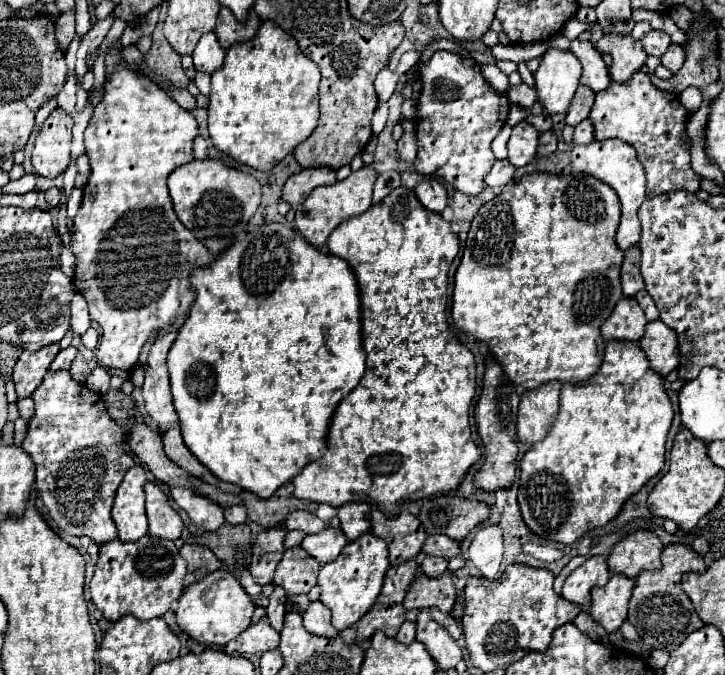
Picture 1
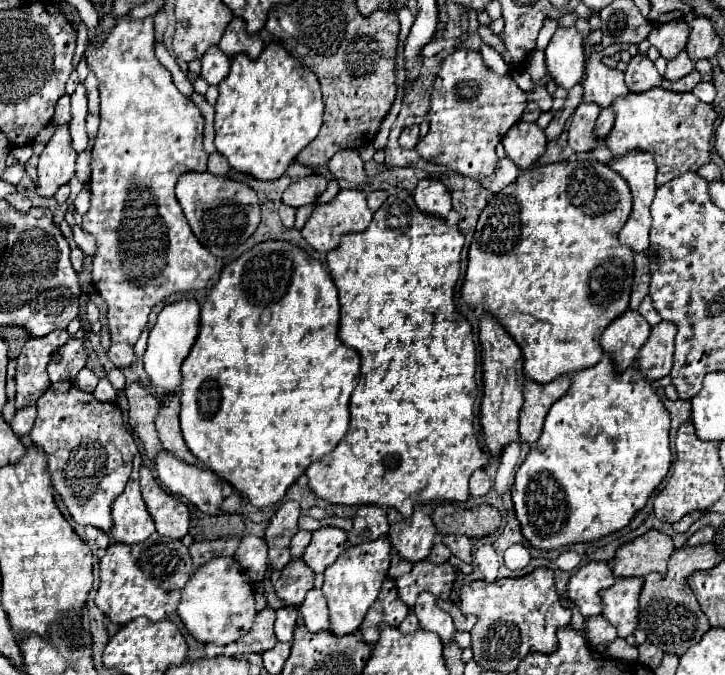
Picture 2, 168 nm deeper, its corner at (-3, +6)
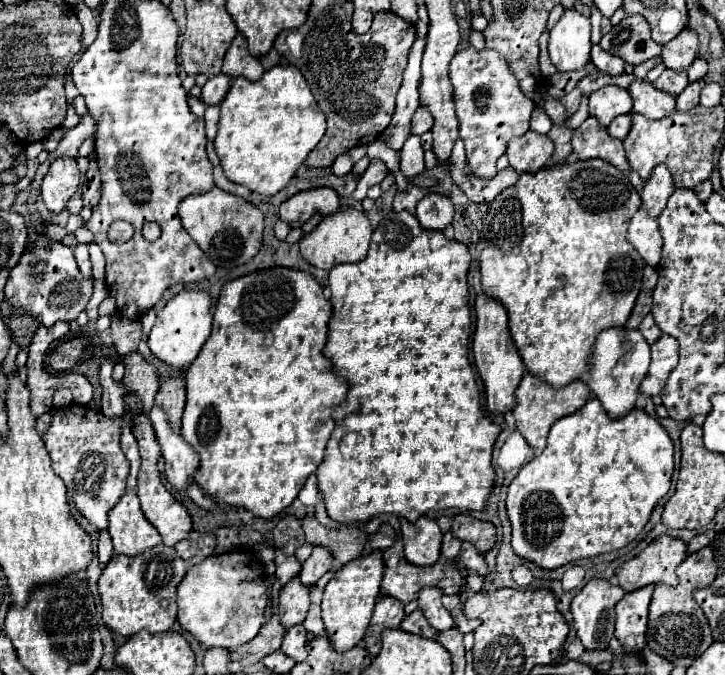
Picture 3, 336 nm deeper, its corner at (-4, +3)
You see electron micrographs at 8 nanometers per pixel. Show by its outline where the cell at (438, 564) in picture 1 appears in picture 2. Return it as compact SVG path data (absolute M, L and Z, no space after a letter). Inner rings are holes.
M437 540L437 542L433 544L431 554L427 556L427 560L429 560L429 562L435 562L435 564L441 564L441 562L447 562L449 556L451 556L449 548L445 548L445 544L441 544L441 540Z

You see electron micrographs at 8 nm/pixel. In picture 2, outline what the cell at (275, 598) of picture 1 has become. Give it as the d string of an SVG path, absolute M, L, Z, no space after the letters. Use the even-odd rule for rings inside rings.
M279 608L275 620L275 634L279 642L293 640L293 628L297 624L297 608Z

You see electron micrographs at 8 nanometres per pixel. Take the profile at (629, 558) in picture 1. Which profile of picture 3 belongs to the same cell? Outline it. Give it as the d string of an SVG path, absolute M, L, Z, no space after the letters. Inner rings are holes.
M660 535L640 555L618 567L618 585L630 593L650 583L678 585L676 567L686 559L688 549L682 539Z

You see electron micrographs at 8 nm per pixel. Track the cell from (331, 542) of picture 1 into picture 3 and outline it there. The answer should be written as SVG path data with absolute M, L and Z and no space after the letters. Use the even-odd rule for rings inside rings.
M314 547L312 555L302 563L300 581L302 581L306 587L312 587L330 567L332 567L330 551L326 551L324 547Z

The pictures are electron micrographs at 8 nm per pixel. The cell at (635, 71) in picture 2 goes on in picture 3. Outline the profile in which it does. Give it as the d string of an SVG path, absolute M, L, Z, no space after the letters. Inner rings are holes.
M636 79L630 87L630 95L634 99L634 113L648 119L662 119L676 109L676 97L654 89L650 81Z

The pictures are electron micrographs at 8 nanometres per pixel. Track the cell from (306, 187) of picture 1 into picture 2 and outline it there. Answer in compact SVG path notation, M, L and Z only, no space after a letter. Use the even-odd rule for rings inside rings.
M311 174L305 176L297 182L293 182L285 192L283 192L283 204L299 208L299 206L307 206L307 204L315 204L317 198L323 194L323 190L327 188L327 178L321 174Z

